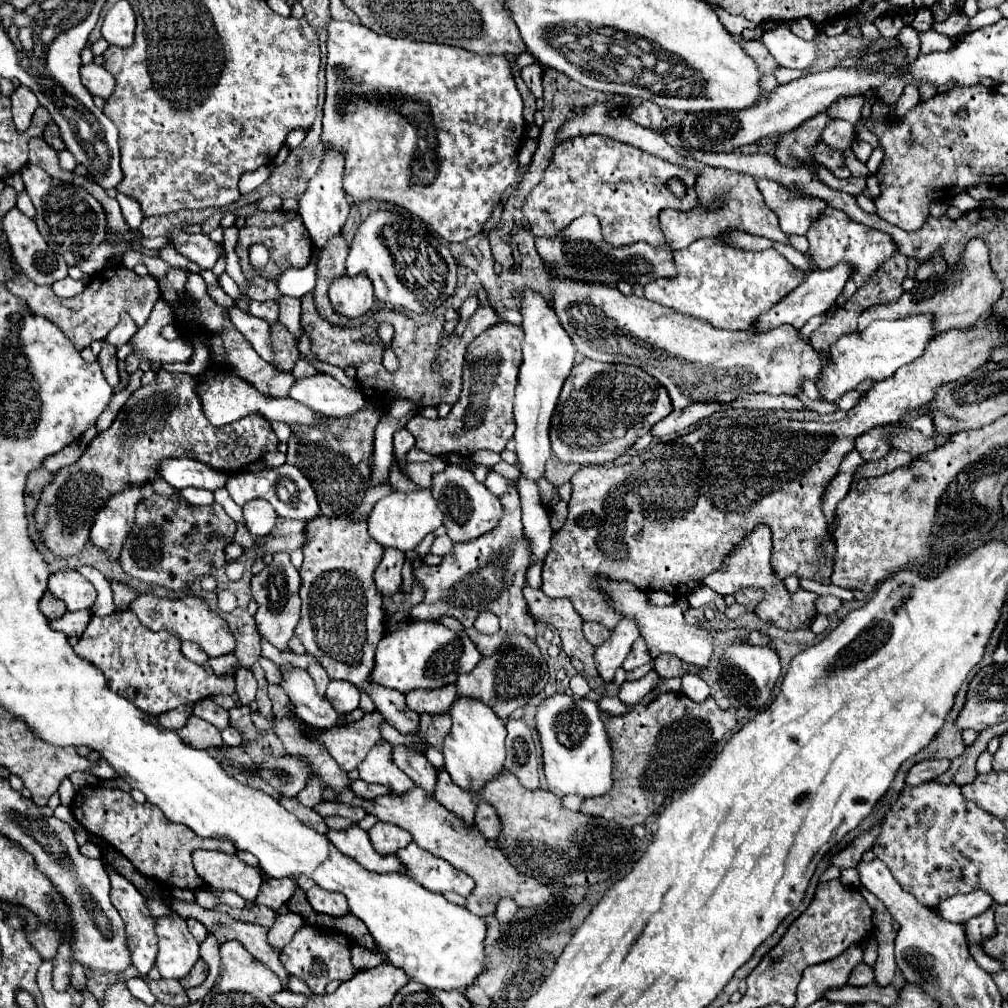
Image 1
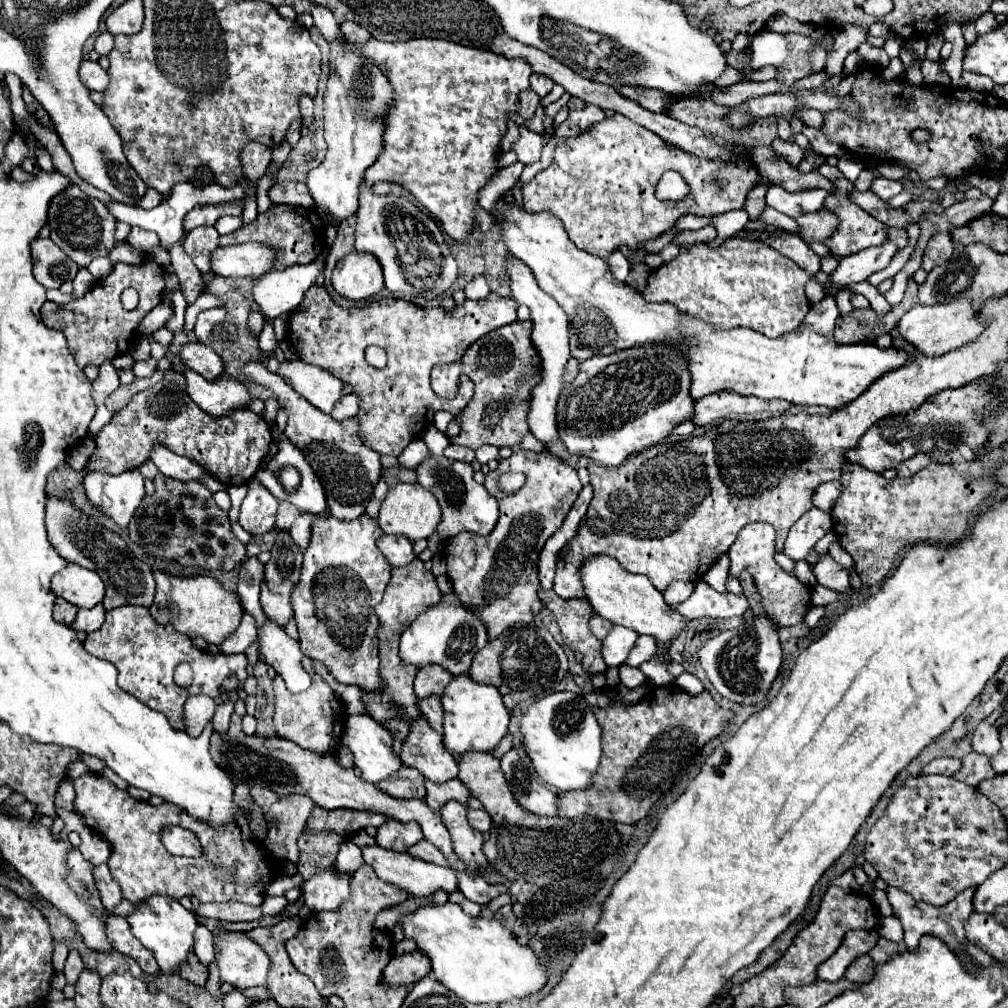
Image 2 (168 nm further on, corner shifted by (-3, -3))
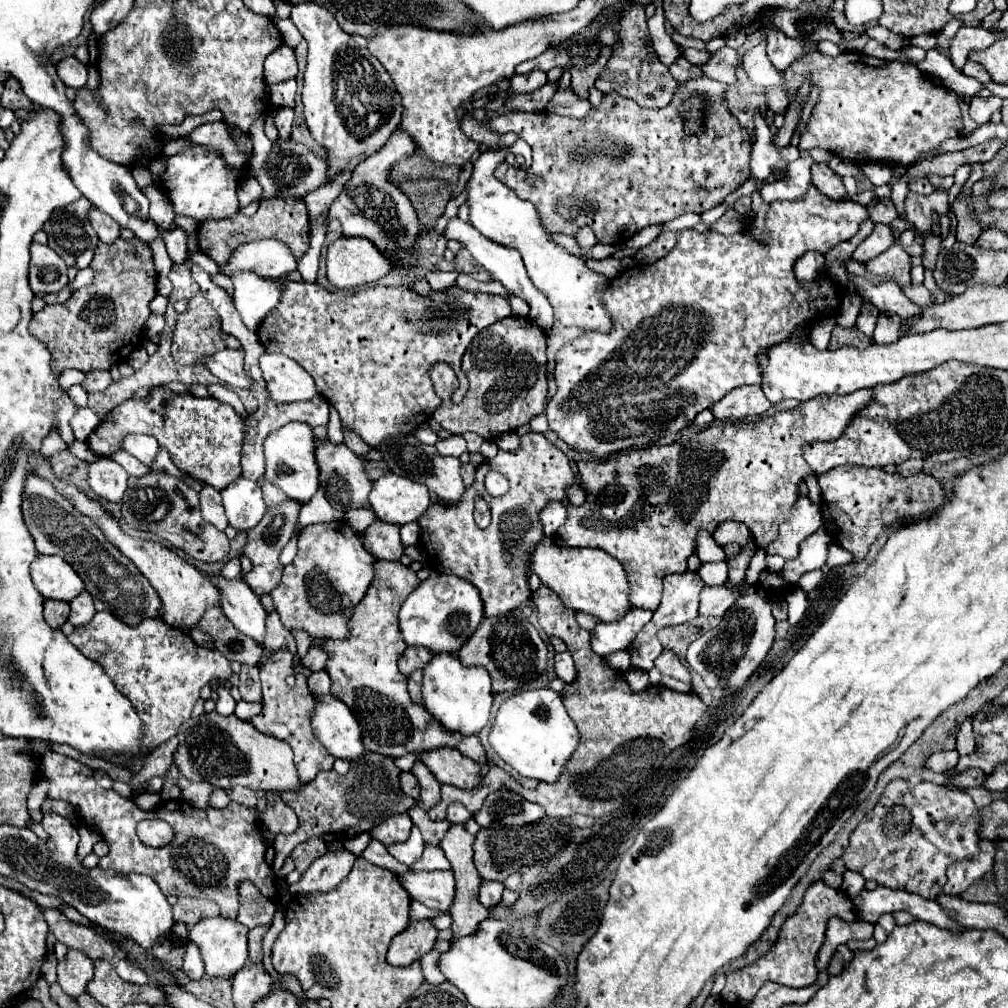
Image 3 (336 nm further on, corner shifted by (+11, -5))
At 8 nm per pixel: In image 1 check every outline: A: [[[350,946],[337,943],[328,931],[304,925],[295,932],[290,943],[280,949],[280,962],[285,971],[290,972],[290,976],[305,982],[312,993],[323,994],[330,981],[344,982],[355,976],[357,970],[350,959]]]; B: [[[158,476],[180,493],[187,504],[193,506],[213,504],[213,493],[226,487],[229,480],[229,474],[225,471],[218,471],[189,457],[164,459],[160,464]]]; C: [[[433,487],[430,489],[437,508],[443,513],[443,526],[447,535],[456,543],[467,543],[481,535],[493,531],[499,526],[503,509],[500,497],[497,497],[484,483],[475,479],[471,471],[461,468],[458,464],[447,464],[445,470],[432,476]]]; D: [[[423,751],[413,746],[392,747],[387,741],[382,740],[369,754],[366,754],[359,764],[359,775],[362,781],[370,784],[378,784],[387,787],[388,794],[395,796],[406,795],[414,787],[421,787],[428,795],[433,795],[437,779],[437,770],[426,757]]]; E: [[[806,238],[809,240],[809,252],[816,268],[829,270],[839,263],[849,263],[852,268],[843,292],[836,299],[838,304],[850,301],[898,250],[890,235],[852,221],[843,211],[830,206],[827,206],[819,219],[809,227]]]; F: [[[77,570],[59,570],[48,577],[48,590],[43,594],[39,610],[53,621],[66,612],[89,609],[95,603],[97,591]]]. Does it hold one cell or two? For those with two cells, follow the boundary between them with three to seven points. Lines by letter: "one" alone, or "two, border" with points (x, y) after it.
A: one
B: two, border (177, 491), (186, 487), (200, 487), (212, 493)
C: one
D: two, border (393, 747), (391, 749), (391, 759), (416, 785)
E: one
F: two, border (48, 589), (64, 603), (67, 611)

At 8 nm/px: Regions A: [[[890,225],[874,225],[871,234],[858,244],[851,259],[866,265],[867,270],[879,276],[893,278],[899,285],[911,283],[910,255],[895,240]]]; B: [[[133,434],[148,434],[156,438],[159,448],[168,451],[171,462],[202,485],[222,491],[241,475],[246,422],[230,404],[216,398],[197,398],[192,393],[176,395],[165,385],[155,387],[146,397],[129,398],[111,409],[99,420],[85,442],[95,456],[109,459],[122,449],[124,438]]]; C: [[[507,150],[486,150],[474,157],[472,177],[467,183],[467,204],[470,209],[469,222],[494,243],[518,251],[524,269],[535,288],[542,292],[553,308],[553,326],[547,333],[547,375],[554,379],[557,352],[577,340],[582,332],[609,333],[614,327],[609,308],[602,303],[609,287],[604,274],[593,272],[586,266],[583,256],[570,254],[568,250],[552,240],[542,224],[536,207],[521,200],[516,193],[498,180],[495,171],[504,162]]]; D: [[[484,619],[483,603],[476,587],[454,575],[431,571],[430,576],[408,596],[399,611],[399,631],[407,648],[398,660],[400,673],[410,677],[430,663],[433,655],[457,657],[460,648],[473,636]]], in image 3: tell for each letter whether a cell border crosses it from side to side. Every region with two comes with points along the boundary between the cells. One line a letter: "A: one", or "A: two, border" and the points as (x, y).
A: two, border (896, 240), (880, 253), (864, 264)
B: one
C: one
D: two, border (407, 647), (422, 646), (432, 655)

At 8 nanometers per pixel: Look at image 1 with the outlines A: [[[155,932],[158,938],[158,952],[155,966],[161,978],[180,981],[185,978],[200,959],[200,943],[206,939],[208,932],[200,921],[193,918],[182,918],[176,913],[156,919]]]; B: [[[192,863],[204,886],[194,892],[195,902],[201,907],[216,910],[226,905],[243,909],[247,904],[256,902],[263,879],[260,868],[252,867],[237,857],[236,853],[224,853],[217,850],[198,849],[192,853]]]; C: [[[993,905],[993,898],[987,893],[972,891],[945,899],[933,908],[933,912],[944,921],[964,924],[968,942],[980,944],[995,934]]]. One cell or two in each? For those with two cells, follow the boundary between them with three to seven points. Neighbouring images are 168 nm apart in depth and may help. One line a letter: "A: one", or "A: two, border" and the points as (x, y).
A: two, border (186, 918), (188, 931), (199, 943)
B: two, border (204, 886), (211, 886), (219, 890), (231, 890), (239, 894), (248, 903)
C: two, border (992, 907), (972, 916), (964, 924)

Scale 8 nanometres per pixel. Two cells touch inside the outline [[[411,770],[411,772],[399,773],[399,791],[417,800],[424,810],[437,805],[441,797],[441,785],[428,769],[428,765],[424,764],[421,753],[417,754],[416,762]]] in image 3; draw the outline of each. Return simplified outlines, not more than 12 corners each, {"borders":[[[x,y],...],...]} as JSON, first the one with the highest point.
{"borders":[[[417,754],[411,770],[420,788],[419,806],[437,805],[441,785]],[[411,772],[399,773],[399,791],[419,801],[420,788]]]}

